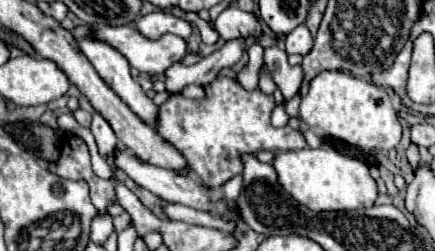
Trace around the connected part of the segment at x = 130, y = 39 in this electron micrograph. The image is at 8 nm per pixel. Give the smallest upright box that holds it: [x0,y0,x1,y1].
[94,25,188,75]

